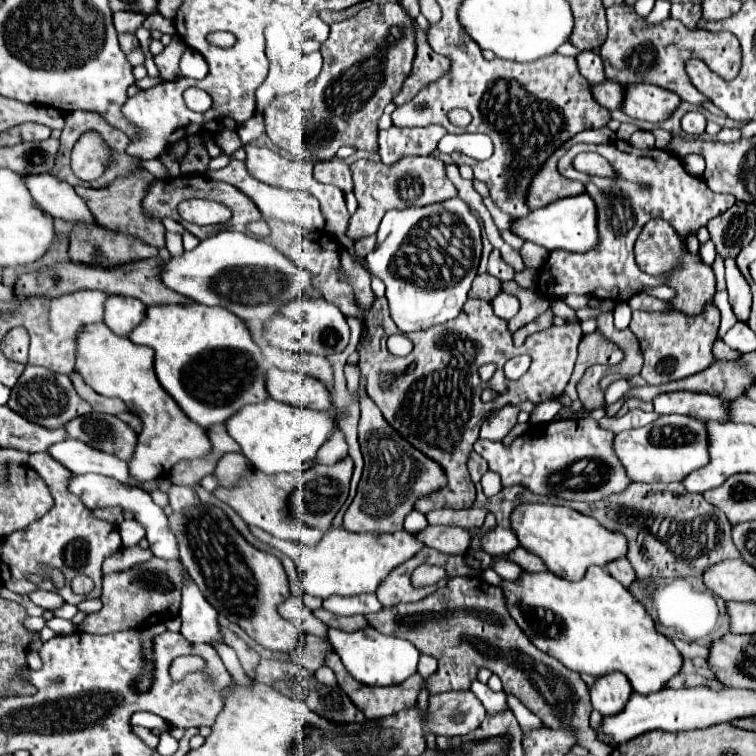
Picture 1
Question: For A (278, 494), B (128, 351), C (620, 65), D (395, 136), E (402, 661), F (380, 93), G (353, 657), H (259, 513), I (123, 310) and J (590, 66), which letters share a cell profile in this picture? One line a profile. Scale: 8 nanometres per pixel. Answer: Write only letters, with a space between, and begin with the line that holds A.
A H
B
C
D
E G
F
I
J

